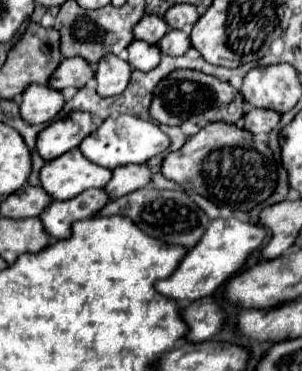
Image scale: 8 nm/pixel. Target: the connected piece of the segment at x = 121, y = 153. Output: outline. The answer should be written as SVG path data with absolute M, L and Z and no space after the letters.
M118 115L118 117L108 117L94 133L90 133L82 145L80 151L86 159L94 161L96 165L116 169L120 165L130 165L130 163L146 163L152 157L160 155L170 147L170 137L158 127L154 121L144 121L136 115Z

